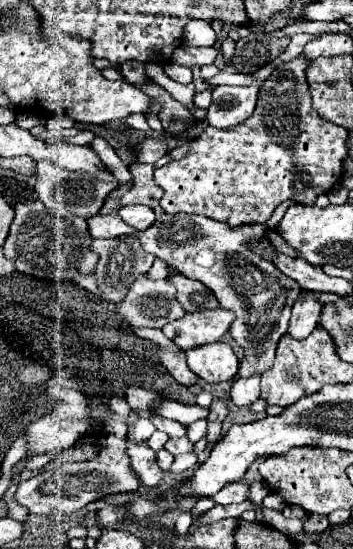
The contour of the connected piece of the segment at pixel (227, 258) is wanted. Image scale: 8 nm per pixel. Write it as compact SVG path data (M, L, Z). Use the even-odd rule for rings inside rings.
M110 212L104 216L96 214L88 218L88 228L92 238L116 238L122 234L132 234L142 240L146 252L152 252L154 256L166 260L176 272L184 274L186 278L204 282L218 298L220 306L236 314L236 320L230 326L230 336L244 350L244 358L238 370L240 378L264 374L272 366L276 346L288 330L292 304L302 288L292 278L284 276L274 264L260 260L258 254L246 248L246 242L250 238L260 236L260 230L256 226L228 228L228 224L208 218L202 218L198 222L196 214L162 214L148 230L138 232L124 224L118 212Z

